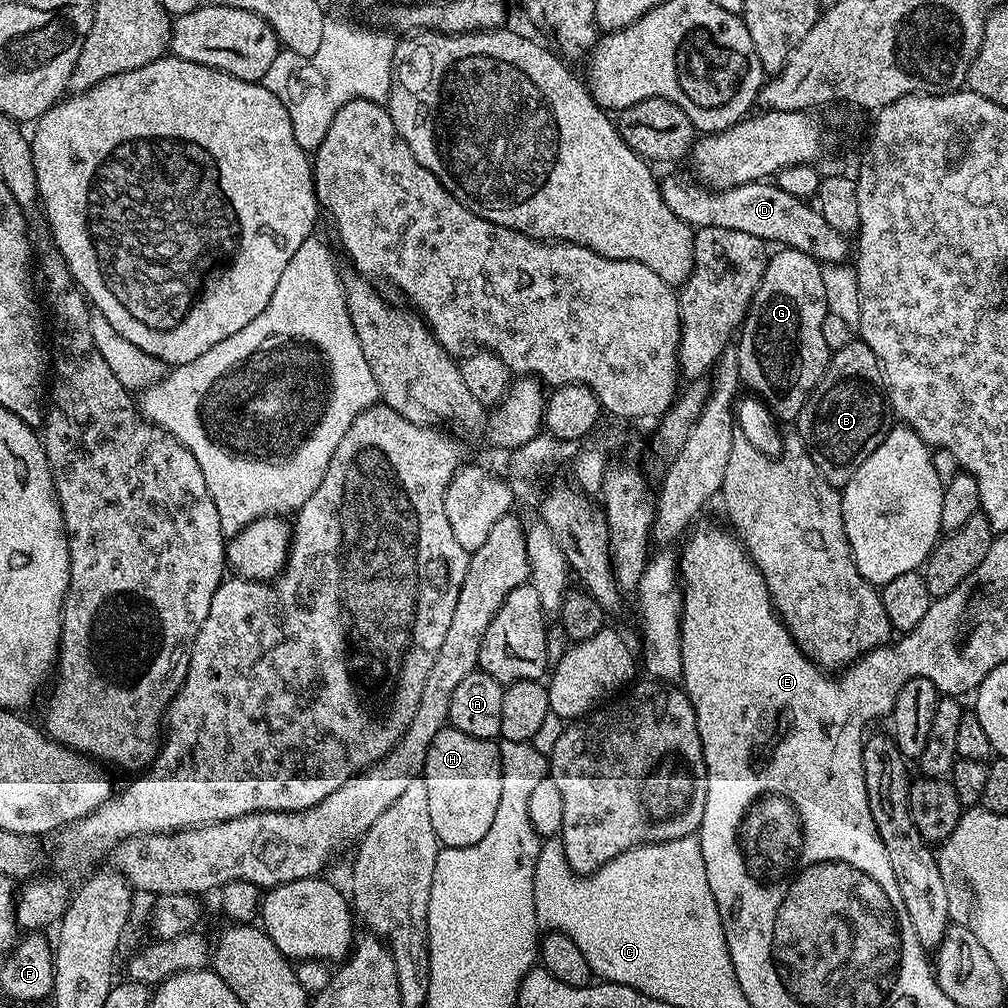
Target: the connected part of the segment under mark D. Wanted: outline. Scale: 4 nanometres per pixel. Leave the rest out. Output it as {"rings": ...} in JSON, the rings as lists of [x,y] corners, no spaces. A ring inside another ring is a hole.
{"rings":[[[688,180],[663,181],[660,193],[666,206],[670,206],[670,210],[674,210],[674,214],[682,218],[682,222],[692,225],[693,229],[742,230],[742,234],[754,234],[754,238],[759,240],[777,240],[777,245],[802,250],[802,254],[811,254],[824,266],[843,264],[849,259],[849,241],[838,230],[834,230],[834,226],[830,226],[811,203],[786,193],[775,182],[757,182],[713,190]]]}

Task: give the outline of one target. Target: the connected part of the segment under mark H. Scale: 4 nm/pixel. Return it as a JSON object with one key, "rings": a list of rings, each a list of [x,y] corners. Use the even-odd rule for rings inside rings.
{"rings":[[[445,726],[430,744],[422,779],[426,782],[426,795],[429,797],[430,822],[433,823],[435,836],[443,847],[461,848],[474,845],[486,836],[494,822],[495,811],[498,810],[502,796],[500,750],[493,741],[471,738],[457,728]]]}

